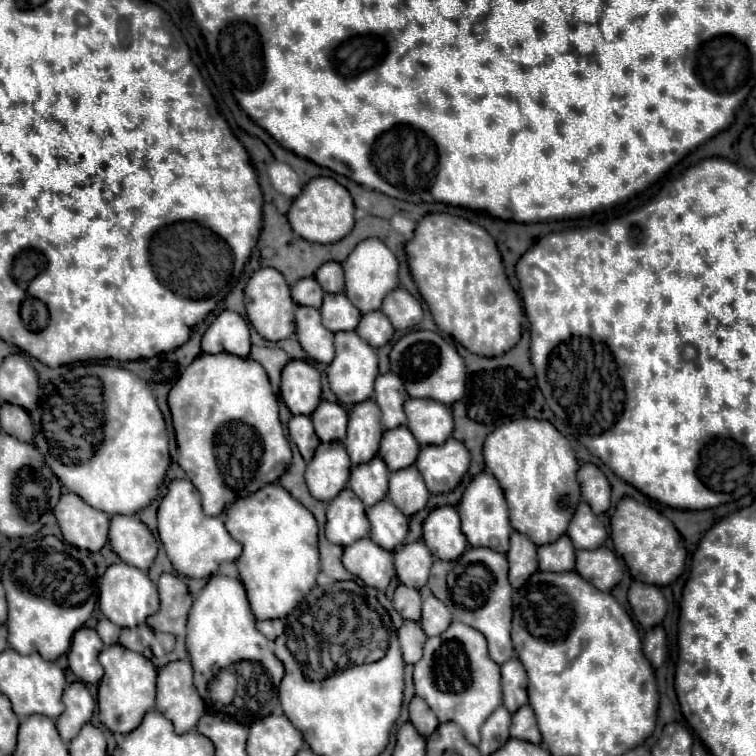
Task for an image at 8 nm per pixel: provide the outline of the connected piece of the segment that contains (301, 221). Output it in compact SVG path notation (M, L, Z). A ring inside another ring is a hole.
M313 178L299 198L293 200L289 210L289 224L295 234L299 234L303 240L317 242L317 244L333 244L341 238L345 238L353 228L353 200L341 184L337 184L333 178Z

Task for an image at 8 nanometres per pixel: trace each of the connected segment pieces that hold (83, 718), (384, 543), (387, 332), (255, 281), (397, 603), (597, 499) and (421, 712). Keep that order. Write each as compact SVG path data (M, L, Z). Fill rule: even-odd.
M73 682L63 692L63 704L65 712L55 720L55 724L63 742L69 742L75 738L81 726L91 720L91 714L95 710L95 700L83 682Z
M383 500L367 508L367 518L371 522L371 540L385 550L395 550L403 544L407 534L409 518L393 506L393 502Z
M373 310L371 314L363 314L359 320L359 326L355 328L355 332L373 348L379 348L383 344L387 344L393 336L393 326L389 322L389 318L381 312L381 310Z
M261 268L249 278L245 286L245 308L247 308L249 322L265 340L273 340L273 342L285 340L295 332L295 318L293 318L295 304L291 300L289 286L283 274L275 268Z
M399 584L395 588L395 594L393 594L393 606L395 606L395 610L403 618L407 618L407 620L419 620L421 618L421 598L419 598L419 590Z
M581 464L577 478L583 490L581 496L591 506L591 510L595 510L595 514L603 514L605 510L609 510L611 486L605 474L595 464Z
M415 696L411 700L411 704L409 704L409 720L413 722L413 726L423 736L429 736L437 728L437 724L439 724L437 718L435 718L435 714L433 714L433 710L419 696Z

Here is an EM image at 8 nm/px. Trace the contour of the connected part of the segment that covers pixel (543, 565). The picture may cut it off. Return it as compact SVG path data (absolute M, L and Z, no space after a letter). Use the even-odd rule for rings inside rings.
M563 534L563 538L537 548L539 554L539 570L547 572L567 572L575 568L575 548L571 540Z

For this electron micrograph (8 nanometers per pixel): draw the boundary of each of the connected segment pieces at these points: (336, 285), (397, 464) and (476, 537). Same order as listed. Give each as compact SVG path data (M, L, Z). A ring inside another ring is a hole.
M325 262L317 272L315 280L325 292L343 292L343 268L337 262Z
M397 426L395 430L385 430L381 438L379 456L385 460L389 470L401 470L415 462L419 454L419 444L407 426Z
M479 472L465 488L461 502L457 504L457 512L461 518L463 534L471 546L485 546L495 552L505 554L509 550L509 536L513 532L507 516L507 504L503 498L503 490L499 490L499 482L489 472Z

